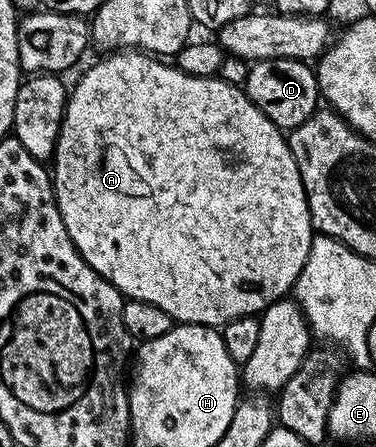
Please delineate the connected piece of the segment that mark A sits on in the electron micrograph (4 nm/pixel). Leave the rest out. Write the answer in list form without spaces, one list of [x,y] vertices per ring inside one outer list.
[[[138,49],[107,53],[104,54],[102,58],[103,60],[101,60],[100,63],[93,64],[92,67],[76,81],[75,87],[73,83],[73,86],[70,88],[67,97],[67,108],[61,121],[61,133],[57,137],[57,145],[55,146],[53,156],[53,164],[55,163],[55,167],[53,166],[53,182],[55,184],[57,209],[61,213],[61,221],[65,221],[65,229],[69,229],[69,237],[73,241],[73,245],[79,250],[81,257],[85,257],[85,261],[98,275],[105,277],[115,286],[116,291],[121,292],[127,299],[149,301],[149,305],[157,305],[157,309],[165,309],[165,313],[169,313],[176,324],[196,323],[202,327],[219,329],[222,328],[224,323],[227,323],[231,319],[245,317],[246,315],[258,316],[266,307],[284,298],[284,296],[294,288],[301,269],[305,269],[305,257],[309,257],[309,245],[311,244],[311,236],[313,234],[311,214],[309,213],[309,205],[307,204],[307,194],[301,181],[301,173],[297,169],[297,161],[293,157],[291,147],[287,143],[284,132],[280,131],[277,125],[273,125],[269,121],[269,117],[265,117],[261,113],[261,109],[257,109],[253,105],[253,101],[248,97],[243,87],[234,87],[218,77],[187,75],[176,65],[166,67],[166,65],[163,64],[166,62],[164,62],[162,58],[150,53],[144,53]]]

